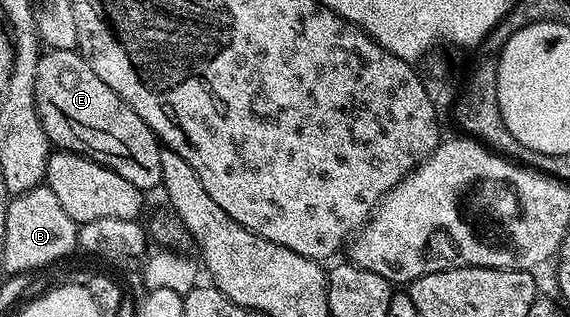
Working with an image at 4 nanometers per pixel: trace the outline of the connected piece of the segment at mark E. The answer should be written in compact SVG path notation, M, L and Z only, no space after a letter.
M76 49L41 52L36 76L36 109L49 142L57 150L80 153L122 175L142 191L162 182L162 148L155 135L134 111L98 75Z

